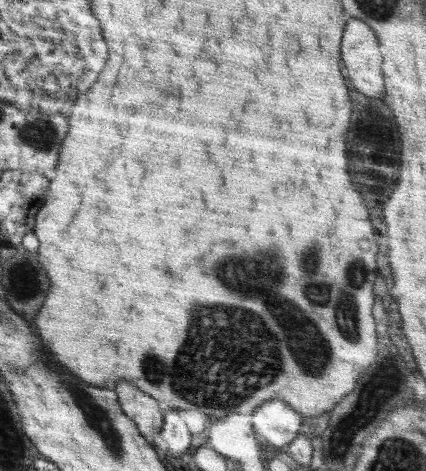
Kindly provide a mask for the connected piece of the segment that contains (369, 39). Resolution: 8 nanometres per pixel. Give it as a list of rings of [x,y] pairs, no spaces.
[[[350,20],[342,38],[342,60],[352,88],[372,98],[382,98],[386,94],[378,46],[374,32],[364,22]]]

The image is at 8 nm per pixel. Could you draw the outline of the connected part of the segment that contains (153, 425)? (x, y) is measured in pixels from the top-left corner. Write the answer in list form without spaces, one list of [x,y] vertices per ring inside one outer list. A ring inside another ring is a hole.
[[[126,380],[116,382],[116,388],[118,400],[122,400],[122,411],[132,416],[130,419],[137,424],[138,431],[142,431],[144,435],[160,432],[164,413],[158,407],[159,402]]]

